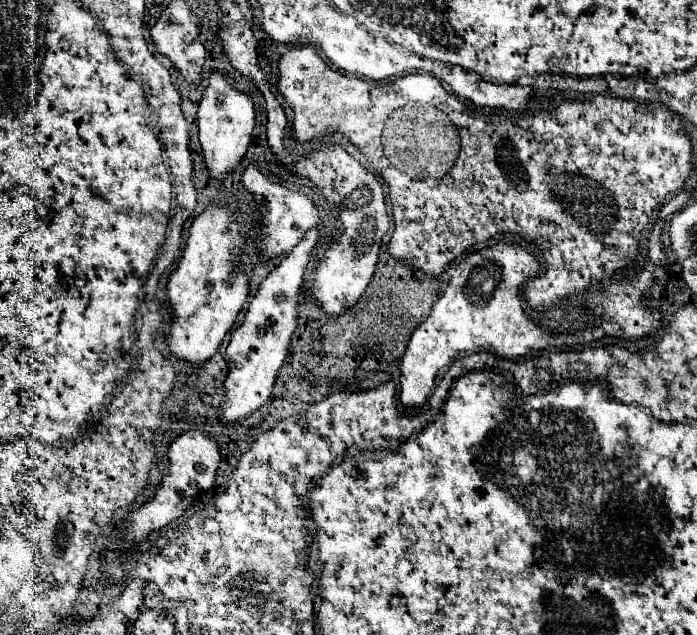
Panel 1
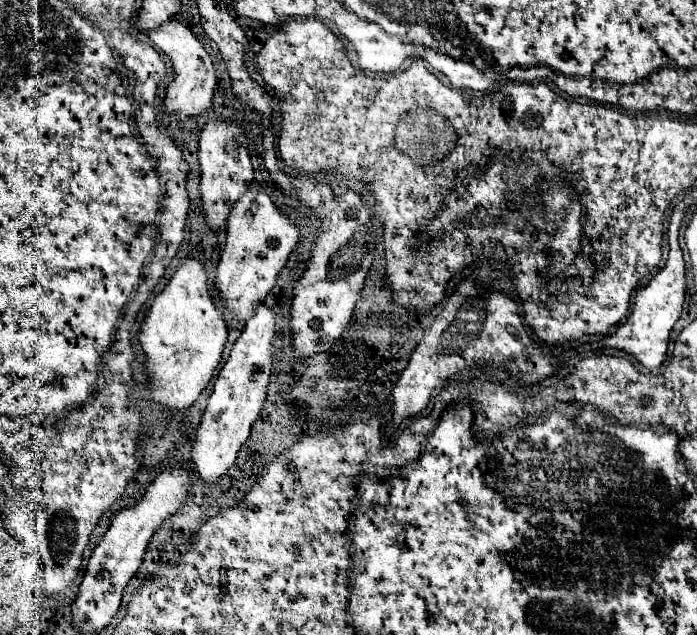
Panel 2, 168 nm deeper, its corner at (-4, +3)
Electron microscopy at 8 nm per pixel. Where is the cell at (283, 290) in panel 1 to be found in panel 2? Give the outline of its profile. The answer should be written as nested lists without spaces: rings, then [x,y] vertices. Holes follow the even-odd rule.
[[[260,304],[256,308],[254,318],[248,320],[244,326],[240,338],[236,340],[228,362],[220,370],[214,390],[208,398],[208,406],[204,410],[202,422],[196,432],[196,440],[192,446],[192,462],[196,474],[206,482],[214,484],[218,482],[228,468],[234,464],[242,444],[246,442],[250,434],[252,422],[260,416],[260,410],[266,402],[266,388],[270,382],[270,370],[272,370],[272,354],[274,354],[274,310],[266,304]]]

